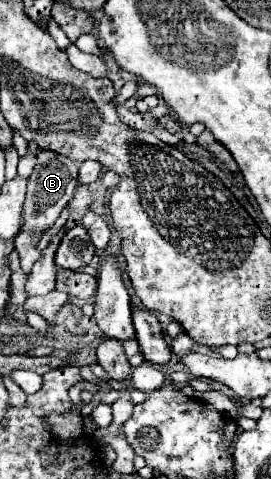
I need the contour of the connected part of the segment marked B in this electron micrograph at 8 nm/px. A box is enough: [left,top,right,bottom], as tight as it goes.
[22,150,78,232]

